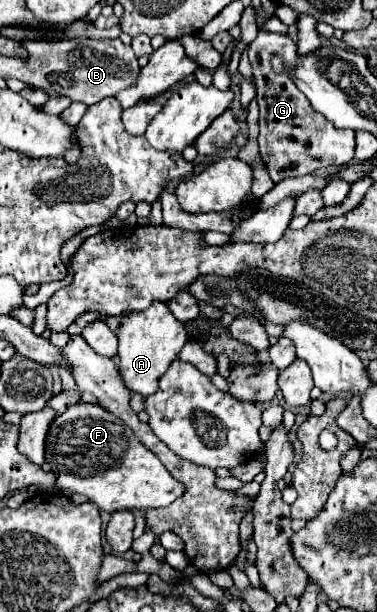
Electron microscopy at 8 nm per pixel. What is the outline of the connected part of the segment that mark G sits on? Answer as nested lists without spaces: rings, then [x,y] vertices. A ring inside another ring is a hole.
[[[259,31],[257,39],[251,43],[249,59],[253,65],[253,77],[257,83],[257,103],[259,103],[259,149],[261,159],[269,171],[273,183],[279,183],[287,177],[307,175],[317,169],[343,167],[351,163],[355,151],[355,131],[337,129],[323,115],[313,111],[305,93],[293,83],[289,73],[273,71],[271,59],[279,55],[283,63],[295,63],[297,45],[289,35]]]

